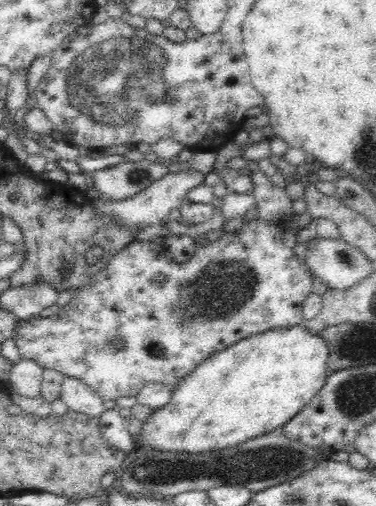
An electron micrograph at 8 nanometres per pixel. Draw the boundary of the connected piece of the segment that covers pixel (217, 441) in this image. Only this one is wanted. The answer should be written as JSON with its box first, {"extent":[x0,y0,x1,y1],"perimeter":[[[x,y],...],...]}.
{"extent":[141,322,328,454],"perimeter":[[[303,322],[251,334],[207,357],[193,372],[183,377],[173,387],[172,399],[165,406],[153,410],[142,423],[141,440],[145,446],[155,450],[201,454],[271,433],[307,406],[321,390],[328,375],[328,358],[326,339],[317,332],[311,332]]]}

